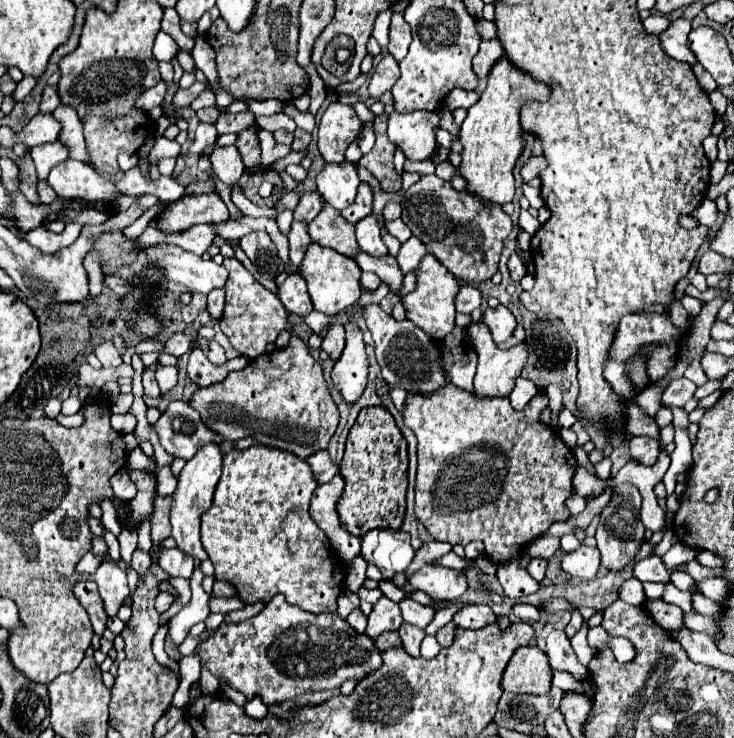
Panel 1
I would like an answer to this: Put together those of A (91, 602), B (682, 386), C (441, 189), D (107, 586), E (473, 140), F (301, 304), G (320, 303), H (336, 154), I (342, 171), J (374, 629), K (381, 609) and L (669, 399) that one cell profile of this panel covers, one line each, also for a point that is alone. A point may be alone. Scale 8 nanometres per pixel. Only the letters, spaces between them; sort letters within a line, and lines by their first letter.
A
B L
C
D
E
F
G
H
I
J K

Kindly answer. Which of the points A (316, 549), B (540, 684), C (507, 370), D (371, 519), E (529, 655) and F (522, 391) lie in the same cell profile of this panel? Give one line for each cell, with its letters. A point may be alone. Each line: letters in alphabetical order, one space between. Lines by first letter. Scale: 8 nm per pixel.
A
B E
C
D
F

